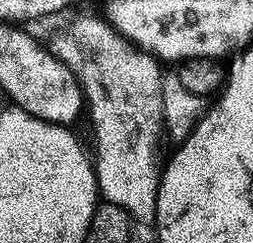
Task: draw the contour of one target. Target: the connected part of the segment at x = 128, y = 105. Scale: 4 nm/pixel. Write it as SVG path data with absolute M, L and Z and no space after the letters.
M72 18L70 19L64 30L56 33L51 42L48 43L48 48L55 55L56 59L62 64L66 64L66 68L70 68L70 72L74 72L74 76L80 81L80 88L84 92L84 100L86 103L87 113L92 113L92 130L96 133L96 154L94 150L94 165L96 167L96 189L99 197L104 202L114 204L118 208L122 208L132 219L133 223L140 224L140 222L148 222L148 224L156 221L156 197L158 196L158 188L160 187L160 175L162 173L161 167L156 166L156 145L160 142L160 129L165 128L169 138L174 144L184 142L188 138L190 132L195 128L200 121L201 116L205 113L208 107L208 102L205 97L192 94L186 90L180 82L177 71L170 70L163 75L160 75L161 63L157 61L153 55L149 54L147 50L141 50L131 38L124 37L111 21L100 18Z

